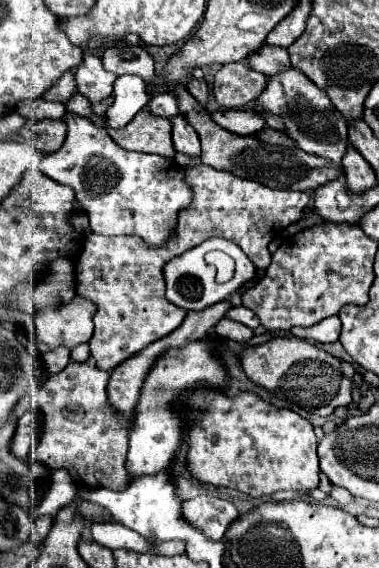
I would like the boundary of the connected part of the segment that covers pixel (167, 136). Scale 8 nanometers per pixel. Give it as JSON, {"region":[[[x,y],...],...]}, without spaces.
{"region":[[[145,108],[125,128],[107,130],[107,132],[125,150],[175,158],[175,148],[171,146],[171,120],[157,118],[149,114],[149,110]]]}

